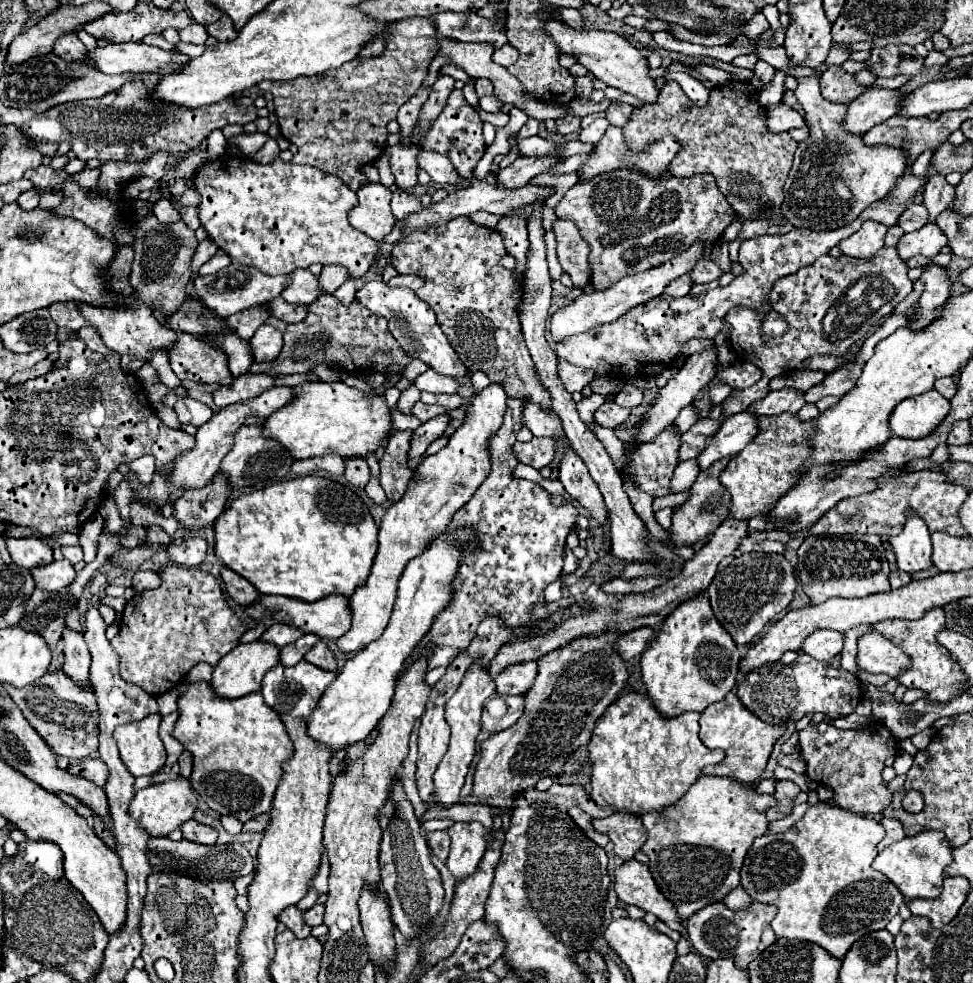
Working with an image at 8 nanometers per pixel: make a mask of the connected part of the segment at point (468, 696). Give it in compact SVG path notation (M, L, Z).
M475 660L469 666L469 670L467 670L467 674L463 676L461 682L463 684L457 688L457 692L451 696L451 700L445 706L445 720L451 728L451 742L449 742L447 754L439 762L439 768L433 776L433 782L435 782L435 792L433 794L435 794L437 802L443 804L443 806L451 806L451 804L459 802L459 792L461 792L463 780L465 780L465 776L469 772L469 766L471 766L471 760L475 756L475 738L479 734L481 710L483 710L483 704L487 702L487 698L495 692L495 682L489 676L489 670L483 668L479 660Z

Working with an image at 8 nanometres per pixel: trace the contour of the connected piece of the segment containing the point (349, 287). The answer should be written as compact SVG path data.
M347 280L345 284L341 284L341 288L335 290L335 298L341 300L341 304L349 306L353 300L355 300L355 292L357 292L357 286L353 280Z

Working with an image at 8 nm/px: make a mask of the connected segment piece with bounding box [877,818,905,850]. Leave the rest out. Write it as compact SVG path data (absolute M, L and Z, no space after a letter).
M881 818L881 826L885 828L885 838L879 842L879 850L885 850L887 846L899 842L905 834L903 834L903 826L897 822L897 820L891 820L891 818Z

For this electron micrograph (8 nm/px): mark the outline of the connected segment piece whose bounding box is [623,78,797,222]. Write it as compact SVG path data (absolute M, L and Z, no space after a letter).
M733 78L729 84L713 86L709 102L697 106L677 82L667 82L655 104L635 108L623 128L627 148L643 152L649 144L673 136L679 142L679 152L671 160L667 174L689 178L695 174L713 174L721 194L743 220L783 220L781 200L783 184L793 164L797 142L787 134L773 134L767 128L767 110L759 102L759 90L751 82Z

